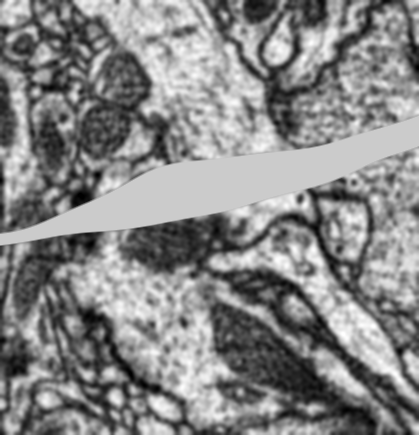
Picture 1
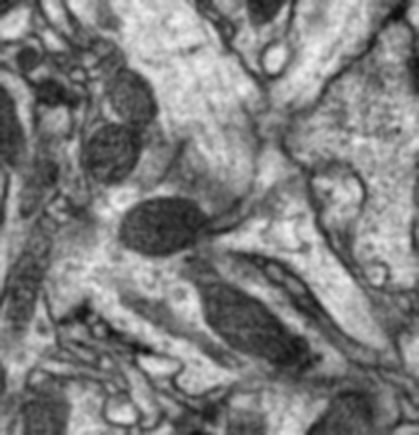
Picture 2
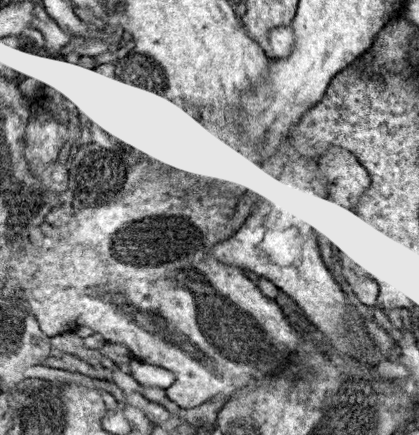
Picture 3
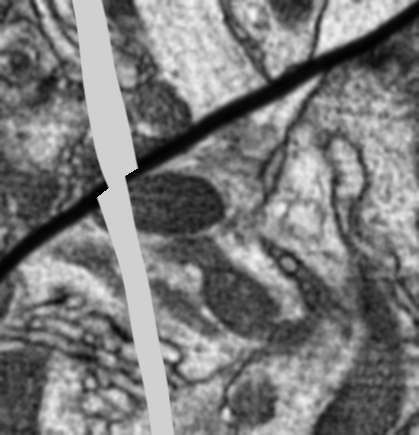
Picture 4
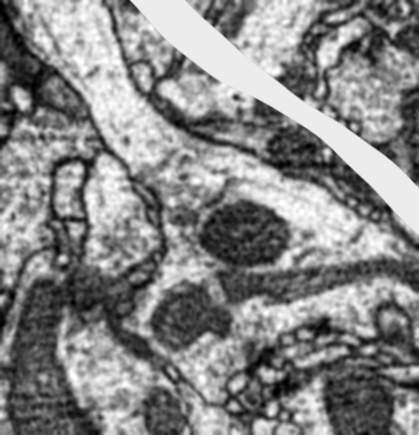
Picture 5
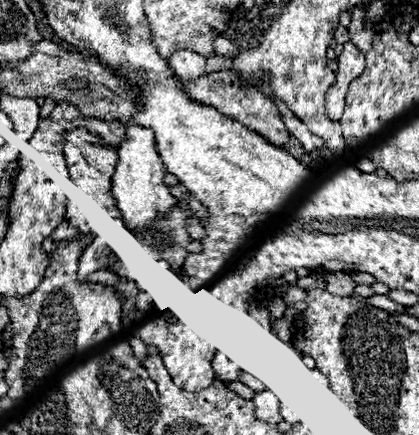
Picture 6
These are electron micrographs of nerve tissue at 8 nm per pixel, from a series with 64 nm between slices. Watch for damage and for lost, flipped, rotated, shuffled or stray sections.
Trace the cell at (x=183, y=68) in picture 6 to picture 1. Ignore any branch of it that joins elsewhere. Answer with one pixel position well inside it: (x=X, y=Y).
(x=278, y=50)

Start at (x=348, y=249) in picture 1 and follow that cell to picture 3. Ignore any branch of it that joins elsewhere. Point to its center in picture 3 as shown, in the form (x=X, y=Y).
(x=347, y=179)

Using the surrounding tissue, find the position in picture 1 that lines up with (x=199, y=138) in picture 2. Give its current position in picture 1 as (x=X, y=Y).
(x=192, y=112)

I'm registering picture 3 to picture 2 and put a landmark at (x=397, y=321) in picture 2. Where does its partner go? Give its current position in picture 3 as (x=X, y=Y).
(x=389, y=337)

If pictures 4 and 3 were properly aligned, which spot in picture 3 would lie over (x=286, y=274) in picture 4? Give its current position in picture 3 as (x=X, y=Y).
(x=267, y=299)

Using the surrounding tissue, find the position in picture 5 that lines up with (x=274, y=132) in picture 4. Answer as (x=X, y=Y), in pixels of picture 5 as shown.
(x=140, y=171)

